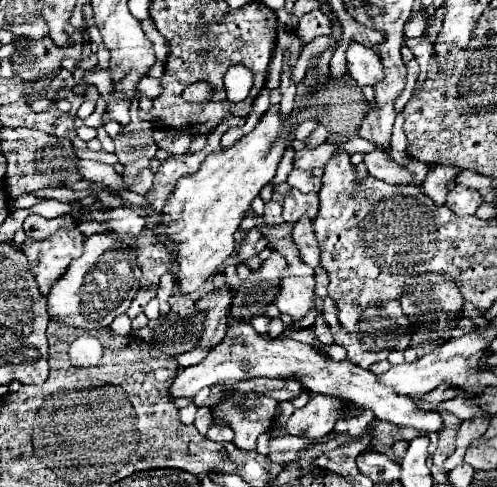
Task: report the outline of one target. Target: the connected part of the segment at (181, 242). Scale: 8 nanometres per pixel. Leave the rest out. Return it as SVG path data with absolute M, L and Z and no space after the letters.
M272 104L252 132L220 152L208 154L198 172L182 176L176 182L174 192L162 210L164 220L160 224L164 226L166 240L176 244L174 254L178 266L174 274L180 292L190 294L200 288L234 252L234 232L240 228L252 200L274 178L286 148L290 148L294 116L296 112L286 116L280 114L278 104Z

